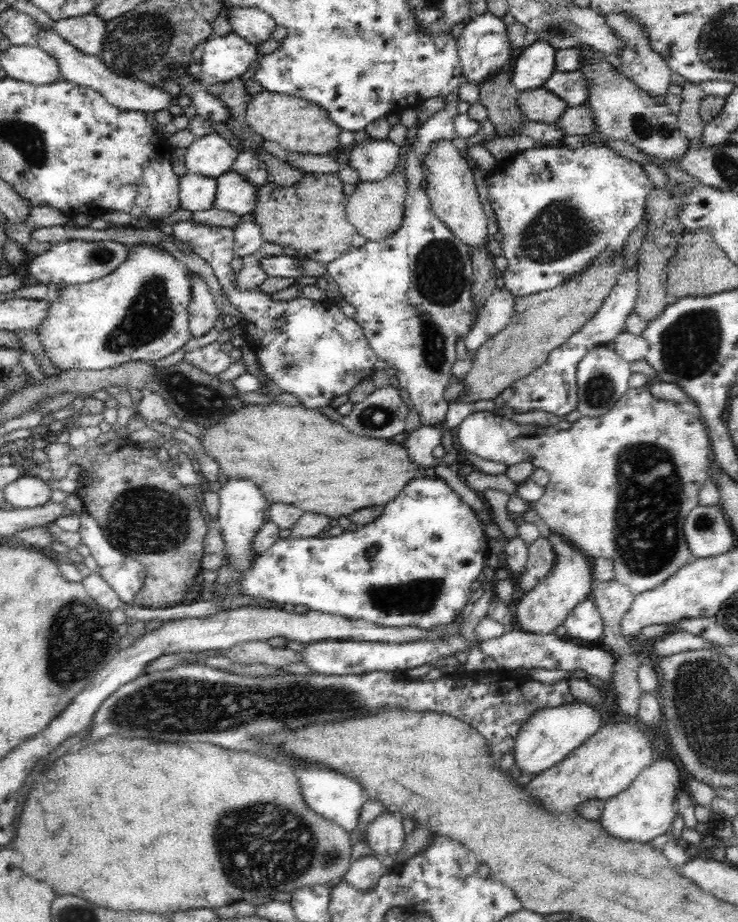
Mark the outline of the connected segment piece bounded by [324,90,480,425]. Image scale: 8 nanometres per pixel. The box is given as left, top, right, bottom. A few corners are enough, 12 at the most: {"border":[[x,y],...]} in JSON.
{"border":[[457,90],[405,160],[394,234],[325,263],[421,424],[476,324],[471,248],[422,188]]}

